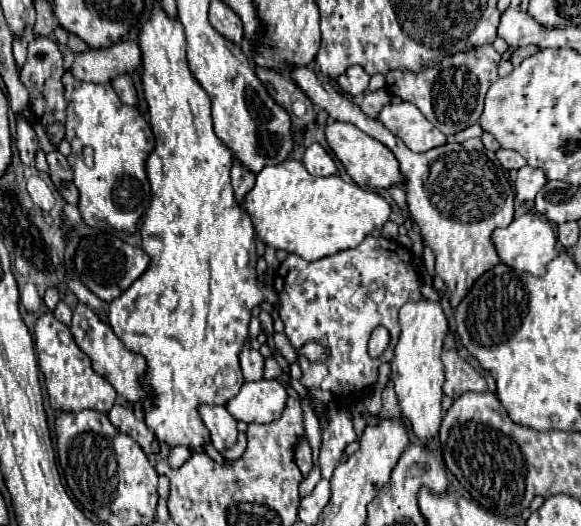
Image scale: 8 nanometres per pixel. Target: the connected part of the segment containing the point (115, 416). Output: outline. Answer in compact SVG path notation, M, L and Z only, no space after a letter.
M116 402L112 406L112 410L108 412L110 422L124 434L132 436L146 454L158 454L160 452L160 444L156 440L156 436L148 430L148 426L144 424L142 418L138 418L134 414L134 410L130 410L128 406L124 406L122 402Z

